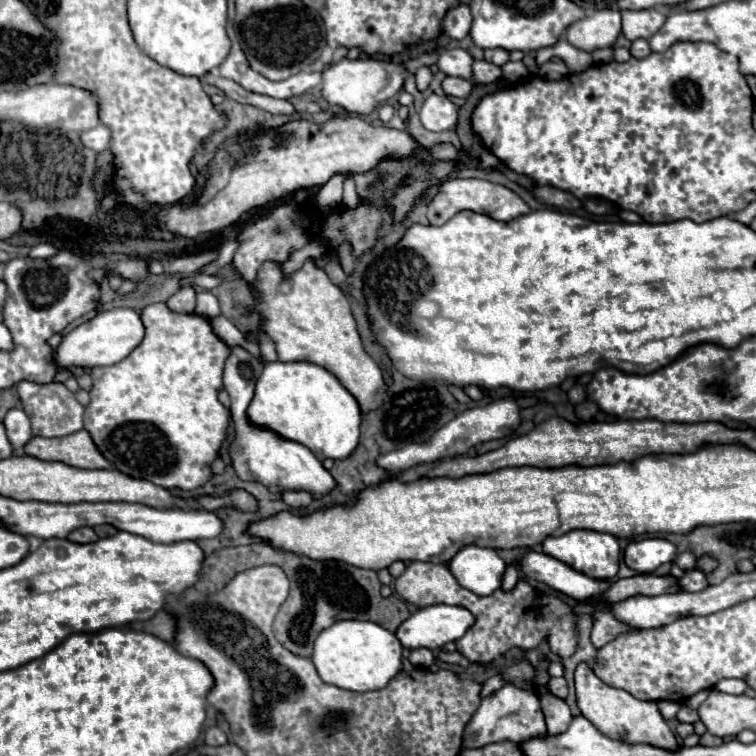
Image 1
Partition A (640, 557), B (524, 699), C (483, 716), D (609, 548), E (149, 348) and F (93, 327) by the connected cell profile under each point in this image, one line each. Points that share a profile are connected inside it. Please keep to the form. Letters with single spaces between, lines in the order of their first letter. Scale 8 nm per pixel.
A
B C
D
E
F

